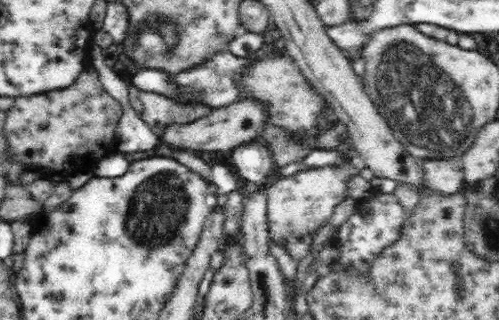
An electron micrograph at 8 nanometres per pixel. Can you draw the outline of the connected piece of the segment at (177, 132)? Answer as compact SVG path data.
M240 98L232 104L213 108L205 117L198 120L189 123L173 123L169 127L164 127L160 132L160 139L174 146L176 150L229 152L243 143L259 140L266 124L268 124L267 109L259 104L259 101Z

